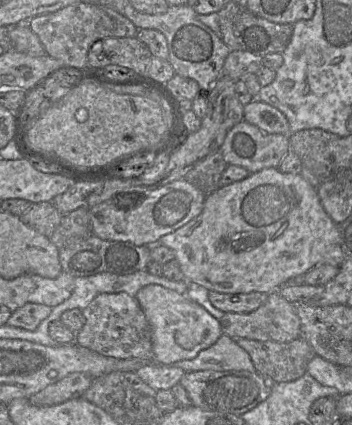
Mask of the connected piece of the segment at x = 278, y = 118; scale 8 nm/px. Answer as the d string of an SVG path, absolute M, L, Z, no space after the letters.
M254 98L244 106L244 120L271 134L290 134L286 116L277 108Z

